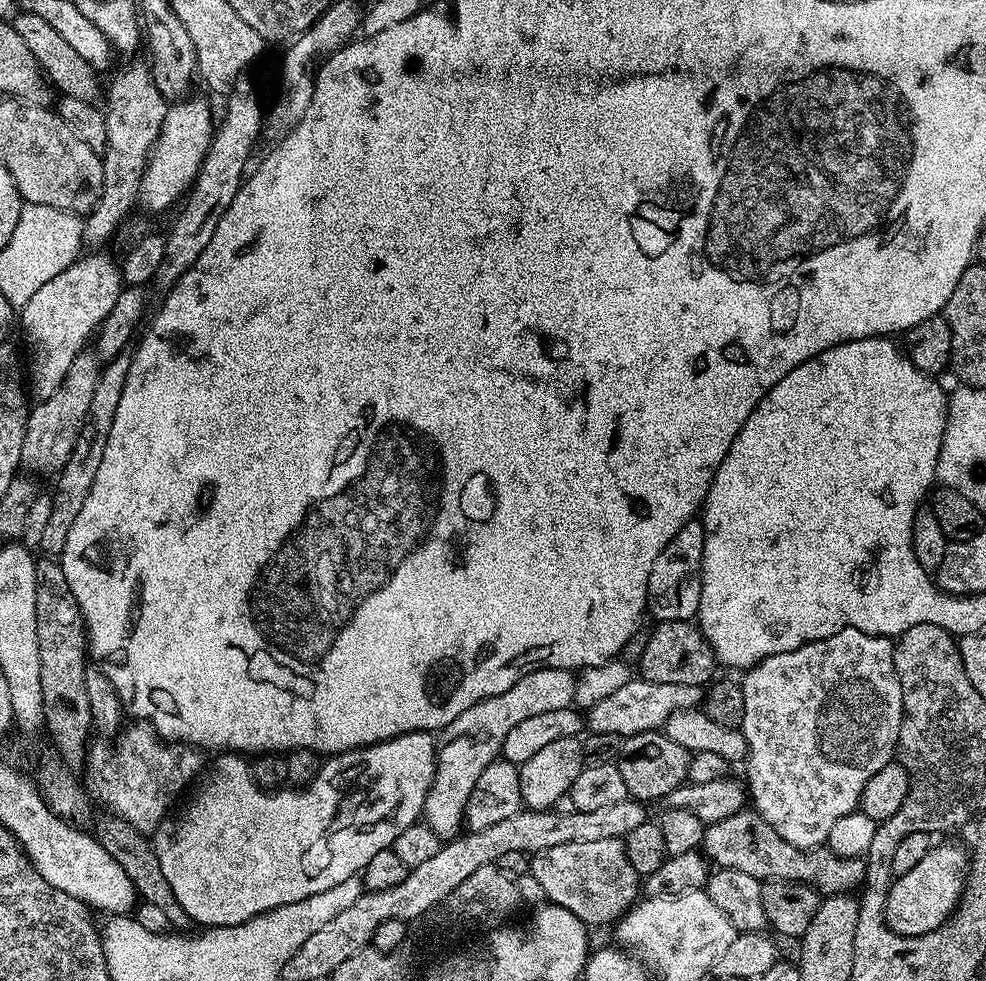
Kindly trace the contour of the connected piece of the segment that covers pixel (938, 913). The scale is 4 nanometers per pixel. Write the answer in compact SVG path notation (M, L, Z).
M937 843L914 870L893 879L884 907L884 923L903 936L921 936L942 927L960 904L968 881L969 863L969 853L964 853L958 845Z

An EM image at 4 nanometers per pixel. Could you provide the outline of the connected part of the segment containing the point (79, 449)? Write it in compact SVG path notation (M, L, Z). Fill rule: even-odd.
M121 354L107 361L100 369L98 386L94 386L94 398L91 399L86 418L78 430L74 450L70 450L66 464L60 468L55 477L56 492L51 493L52 509L46 527L42 530L42 542L39 547L39 551L47 557L58 558L65 549L70 526L74 526L74 518L78 518L78 510L82 510L82 502L86 502L90 486L94 486L98 465L102 462L102 454L106 450L106 438L110 438L110 426L114 426L114 410L118 410L118 401L122 398L122 386L126 386L126 374L130 374L131 365L131 355Z

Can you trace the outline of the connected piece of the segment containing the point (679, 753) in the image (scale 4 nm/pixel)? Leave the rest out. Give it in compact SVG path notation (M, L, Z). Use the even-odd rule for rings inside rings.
M663 731L643 732L623 737L620 753L614 761L622 782L626 782L629 797L641 802L663 801L669 794L688 780L688 767L692 756L678 742L664 735Z

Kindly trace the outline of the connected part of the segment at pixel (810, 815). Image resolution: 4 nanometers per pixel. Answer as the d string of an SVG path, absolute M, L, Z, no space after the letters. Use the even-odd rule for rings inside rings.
M843 628L841 632L830 638L822 638L809 644L800 644L786 654L767 656L762 662L747 669L743 676L742 687L746 698L746 714L742 731L744 740L748 744L746 792L751 803L752 800L756 803L753 804L754 811L762 818L766 818L766 822L770 822L770 826L774 826L774 830L778 830L778 834L782 838L786 838L786 842L790 842L790 846L818 848L827 845L828 835L831 828L834 827L834 822L838 822L838 818L842 818L846 814L857 811L860 796L866 790L870 778L874 778L874 774L878 774L882 770L882 766L893 763L896 755L898 734L902 730L902 718L904 717L904 695L902 694L902 686L898 682L898 674L894 670L893 641L887 636L871 636L862 630Z

